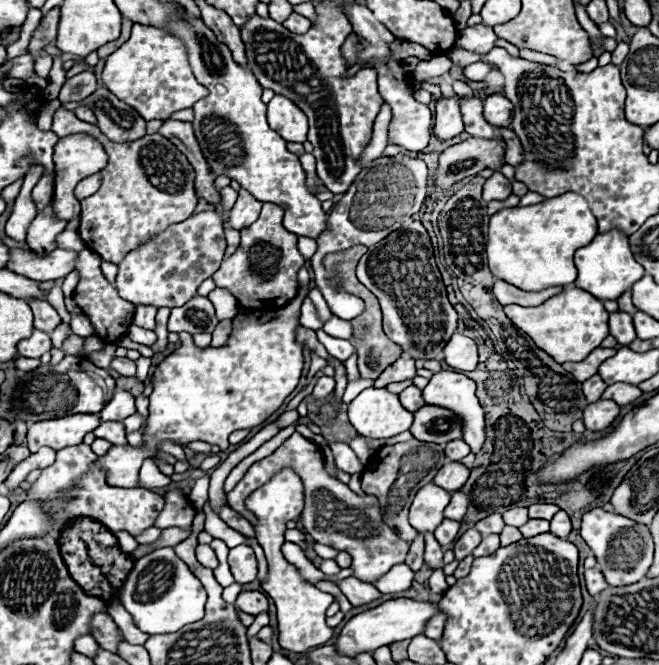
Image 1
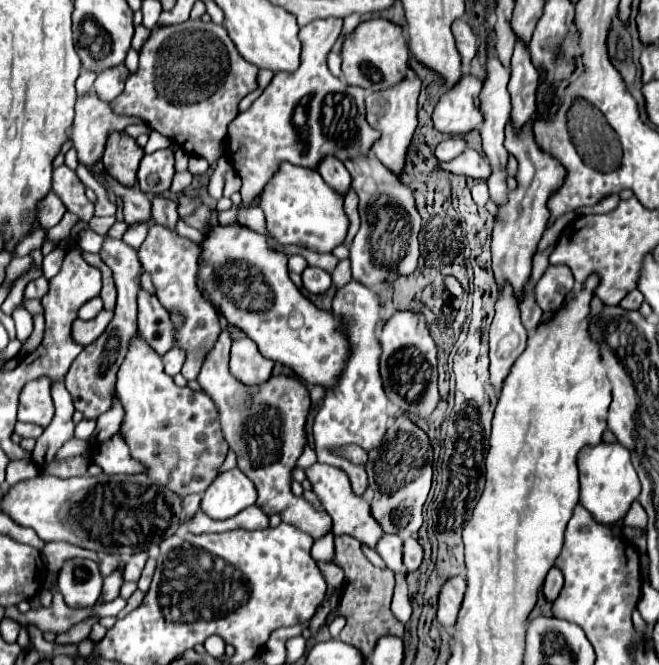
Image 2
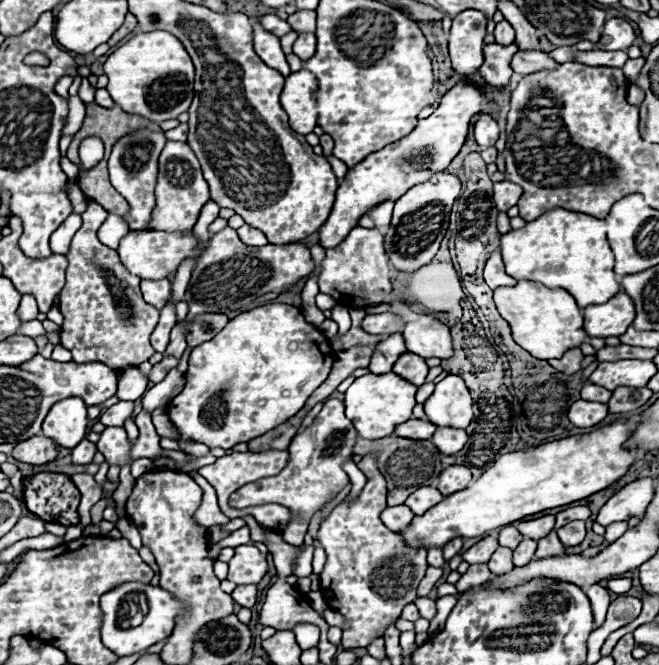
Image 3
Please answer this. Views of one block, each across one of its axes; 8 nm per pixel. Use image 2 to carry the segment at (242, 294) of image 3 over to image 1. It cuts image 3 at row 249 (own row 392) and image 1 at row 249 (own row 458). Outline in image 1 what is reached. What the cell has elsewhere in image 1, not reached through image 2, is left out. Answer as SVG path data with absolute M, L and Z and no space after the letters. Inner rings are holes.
M264 204L264 206L262 206L262 212L260 212L260 216L258 216L258 220L256 220L250 228L240 230L242 240L240 240L238 250L236 250L230 258L222 260L220 268L218 268L218 270L214 272L214 276L212 276L214 282L216 282L216 286L218 286L218 288L228 288L228 290L236 296L236 300L238 300L238 304L240 304L242 308L264 310L264 312L266 312L266 310L280 310L280 308L284 308L290 300L296 298L296 292L298 292L298 270L304 266L304 258L302 258L302 254L300 254L298 248L296 248L298 236L292 234L292 232L288 232L288 230L284 228L282 224L283 216L283 208L278 208L276 204Z

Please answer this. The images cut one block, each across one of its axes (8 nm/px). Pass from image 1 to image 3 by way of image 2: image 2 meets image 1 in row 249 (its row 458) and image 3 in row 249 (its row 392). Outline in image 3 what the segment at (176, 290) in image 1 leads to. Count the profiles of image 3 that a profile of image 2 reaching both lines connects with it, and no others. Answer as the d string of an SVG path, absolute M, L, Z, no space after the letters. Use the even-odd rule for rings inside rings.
M162 230L128 232L120 240L120 246L118 246L118 254L120 254L122 264L126 264L126 268L142 280L168 278L170 274L174 274L178 270L178 266L186 258L198 258L204 250L206 250L206 244L200 246L200 242L192 230L190 232L162 232Z

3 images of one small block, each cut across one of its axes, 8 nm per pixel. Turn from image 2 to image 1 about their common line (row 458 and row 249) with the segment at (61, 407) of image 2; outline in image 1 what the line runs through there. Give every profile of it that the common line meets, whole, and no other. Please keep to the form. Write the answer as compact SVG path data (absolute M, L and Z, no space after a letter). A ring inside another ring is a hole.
M52 202L40 210L36 214L36 218L30 222L28 226L28 232L26 232L26 242L30 246L30 250L34 250L36 254L40 256L48 256L56 244L56 236L66 228L66 220L58 218L54 214L54 208L52 208Z

